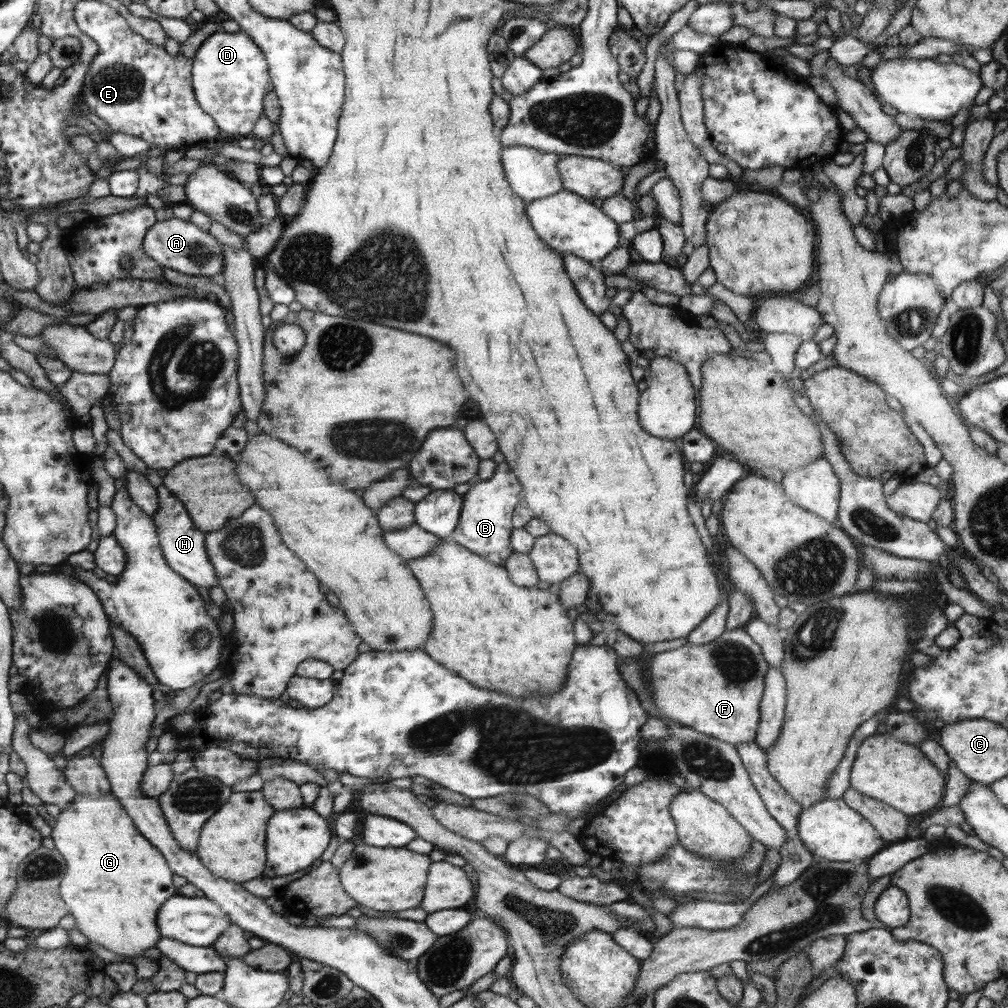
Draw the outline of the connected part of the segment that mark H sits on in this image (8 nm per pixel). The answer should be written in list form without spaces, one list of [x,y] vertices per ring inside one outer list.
[[[166,485],[156,487],[159,498],[159,510],[153,517],[153,523],[157,525],[157,532],[164,552],[165,559],[186,580],[200,588],[211,589],[218,587],[219,576],[217,569],[209,559],[208,550],[205,548],[207,533],[199,529],[185,506],[177,499],[176,494]]]

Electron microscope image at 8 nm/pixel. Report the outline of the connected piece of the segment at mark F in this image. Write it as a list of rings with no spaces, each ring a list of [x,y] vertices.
[[[730,629],[708,644],[689,644],[646,657],[659,713],[686,728],[734,746],[753,742],[768,662],[761,646],[744,630]]]

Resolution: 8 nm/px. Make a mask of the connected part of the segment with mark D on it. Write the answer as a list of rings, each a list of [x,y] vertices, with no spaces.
[[[223,29],[213,32],[197,48],[192,58],[192,85],[198,105],[213,117],[218,128],[230,135],[252,133],[256,120],[262,116],[262,102],[270,91],[268,58],[262,48],[240,30],[228,33]]]

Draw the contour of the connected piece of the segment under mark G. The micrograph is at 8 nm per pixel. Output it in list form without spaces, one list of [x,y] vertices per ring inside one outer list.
[[[113,793],[103,794],[99,798],[92,798],[87,794],[78,794],[75,801],[68,807],[62,810],[52,826],[52,840],[55,844],[55,849],[62,853],[68,864],[68,872],[62,878],[62,900],[66,900],[66,904],[70,904],[69,913],[77,920],[78,930],[88,938],[89,944],[100,944],[106,950],[122,956],[122,958],[132,958],[132,956],[143,956],[143,952],[156,947],[156,942],[161,940],[163,936],[158,926],[157,915],[163,904],[169,900],[171,896],[177,894],[177,890],[172,883],[172,877],[175,874],[169,868],[169,862],[162,856],[162,853],[149,841],[145,836],[142,836],[141,831],[133,823],[132,817],[126,812],[125,807],[113,795]]]

